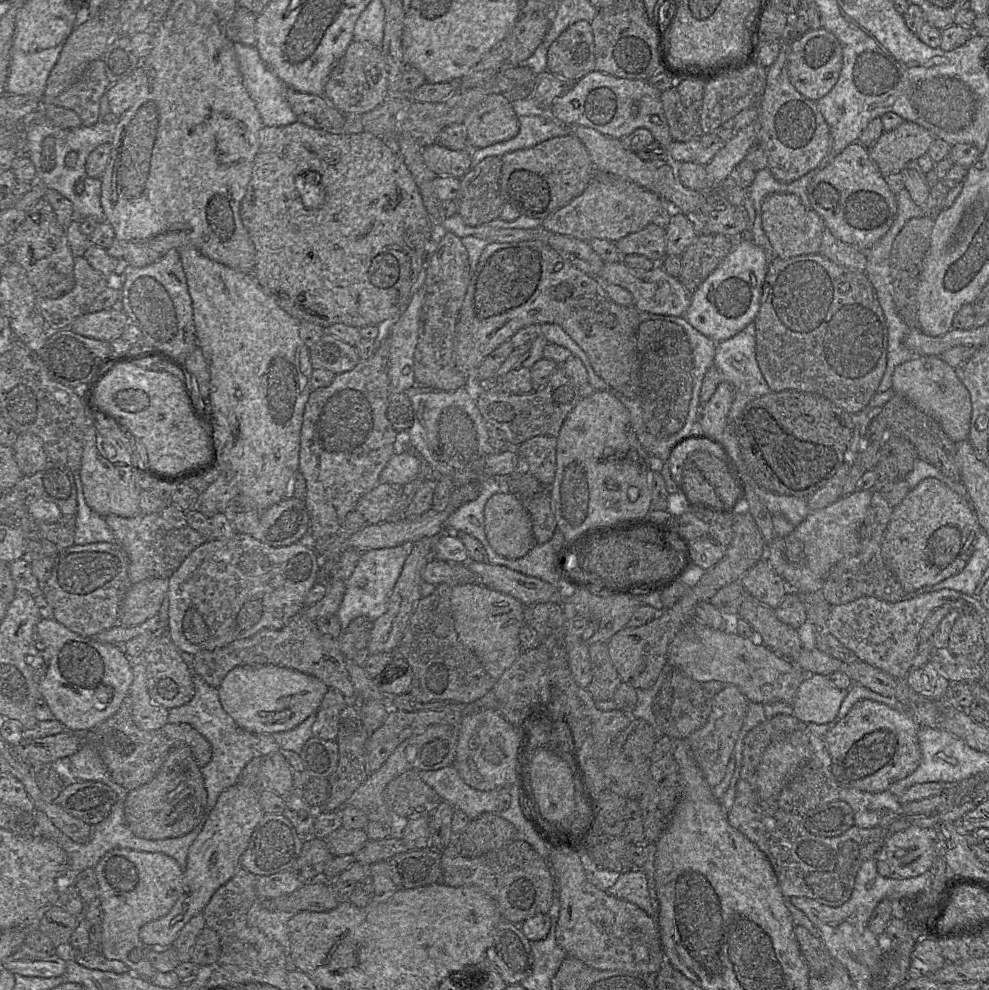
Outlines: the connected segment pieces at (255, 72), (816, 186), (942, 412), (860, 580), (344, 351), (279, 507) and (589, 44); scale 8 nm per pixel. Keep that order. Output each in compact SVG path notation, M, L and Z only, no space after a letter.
M234 43L235 54L242 75L243 84L256 104L262 123L268 127L286 126L297 122L297 117L287 101L288 86L265 64L255 45Z
M859 142L849 144L829 164L818 169L808 196L810 208L821 217L826 229L864 252L890 229L897 214L896 195L870 157L869 148Z
M935 355L915 356L900 364L893 373L892 389L894 394L906 397L933 416L954 442L969 437L972 412L970 393L957 376L955 368L942 357Z
M878 487L872 490L868 511L859 529L859 551L835 564L822 586L821 593L831 606L845 604L863 596L888 602L906 599L908 593L904 591L898 578L886 565L881 551L883 534L893 509Z
M328 333L310 347L309 352L314 369L325 369L335 374L350 371L360 362L356 346Z
M291 497L264 511L239 512L231 518L235 532L245 533L274 547L301 542L311 528L311 514L306 498Z
M580 20L564 30L547 50L547 70L578 81L595 70L595 46L590 22Z

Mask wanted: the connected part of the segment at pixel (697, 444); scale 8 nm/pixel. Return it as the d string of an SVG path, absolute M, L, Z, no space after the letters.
M689 439L672 448L666 463L669 466L671 477L680 486L683 466L688 456L694 451L704 451L722 458L722 450L716 444L705 439Z

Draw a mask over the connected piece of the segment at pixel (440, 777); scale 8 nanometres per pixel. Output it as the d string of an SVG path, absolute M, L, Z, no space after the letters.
M454 765L421 771L420 776L442 800L462 810L470 820L484 812L496 811L499 790L481 791L467 785Z

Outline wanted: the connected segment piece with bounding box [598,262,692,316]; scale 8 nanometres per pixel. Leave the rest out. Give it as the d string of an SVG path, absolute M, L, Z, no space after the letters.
M604 262L598 279L604 284L615 284L628 290L633 306L640 312L670 316L684 316L691 304L691 292L686 290L678 278L670 276L661 266L650 270L637 270L623 262Z

